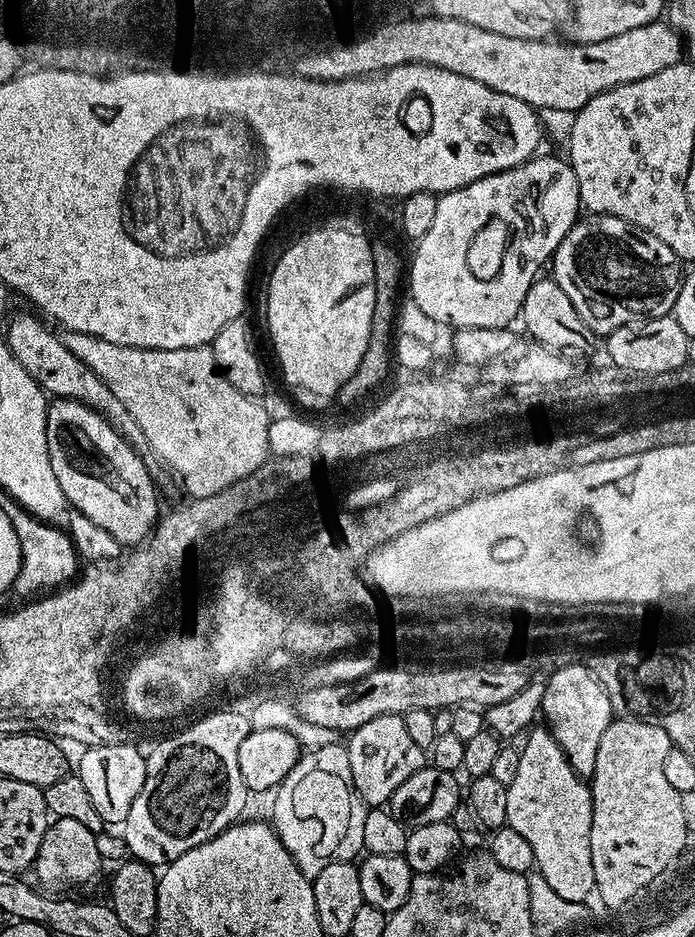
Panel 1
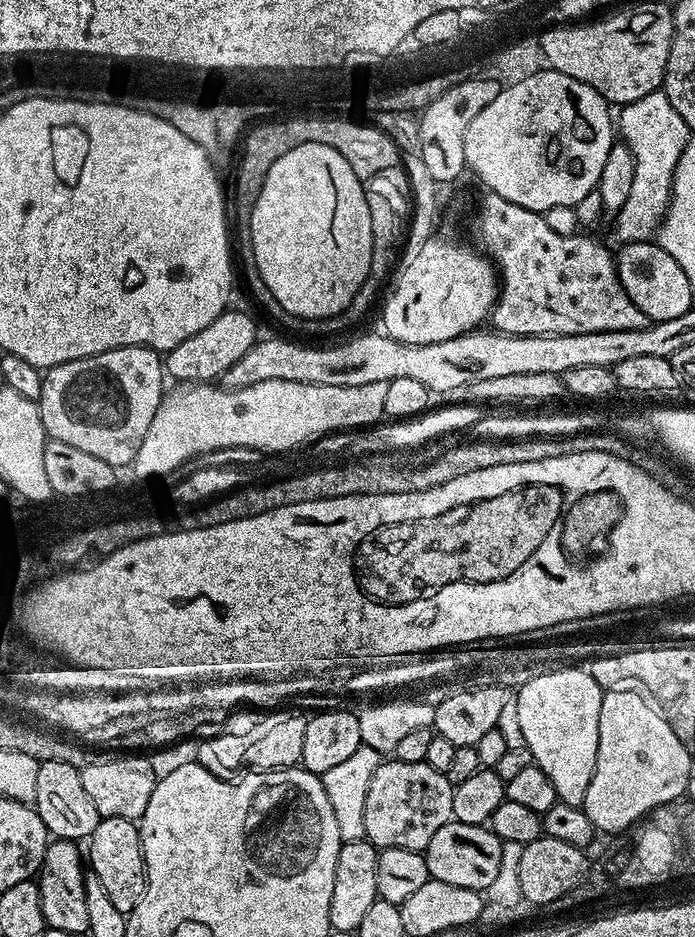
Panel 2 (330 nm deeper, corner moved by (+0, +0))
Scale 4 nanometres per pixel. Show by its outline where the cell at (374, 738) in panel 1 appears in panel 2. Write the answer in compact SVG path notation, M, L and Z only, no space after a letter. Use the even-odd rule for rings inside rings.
M385 759L370 778L370 790L366 794L366 830L364 836L377 849L401 848L423 853L434 833L442 830L452 819L453 785L447 775L427 762L402 762Z

